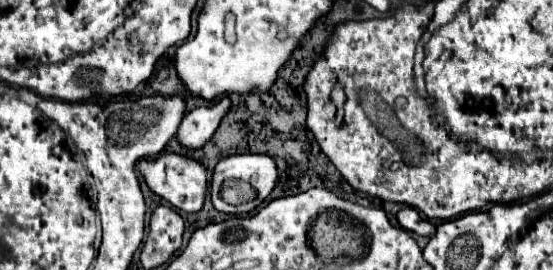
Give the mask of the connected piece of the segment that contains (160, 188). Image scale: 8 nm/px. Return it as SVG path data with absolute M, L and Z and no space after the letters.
M163 154L157 160L141 160L139 170L147 180L147 186L161 198L165 198L173 208L183 212L199 212L205 204L207 194L207 174L205 168L193 158L179 154Z

